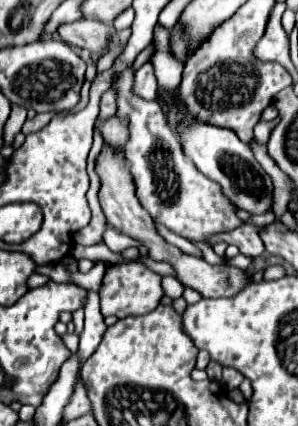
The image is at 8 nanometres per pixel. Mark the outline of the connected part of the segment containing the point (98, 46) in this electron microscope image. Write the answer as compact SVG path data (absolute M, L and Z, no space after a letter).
M78 20L72 24L62 24L58 28L60 38L76 48L84 48L90 52L102 52L108 48L108 36L112 36L114 26L102 24L98 20Z

